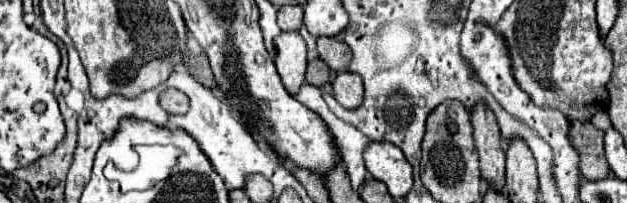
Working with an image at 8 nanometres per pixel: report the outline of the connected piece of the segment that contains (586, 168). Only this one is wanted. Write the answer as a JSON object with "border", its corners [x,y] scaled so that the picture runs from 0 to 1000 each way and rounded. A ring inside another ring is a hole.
{"border":[[[911,606],[914,714],[927,734],[927,862],[939,892],[959,892],[971,872],[974,833],[965,783],[965,714],[962,675],[965,645],[946,626],[943,606]]]}

